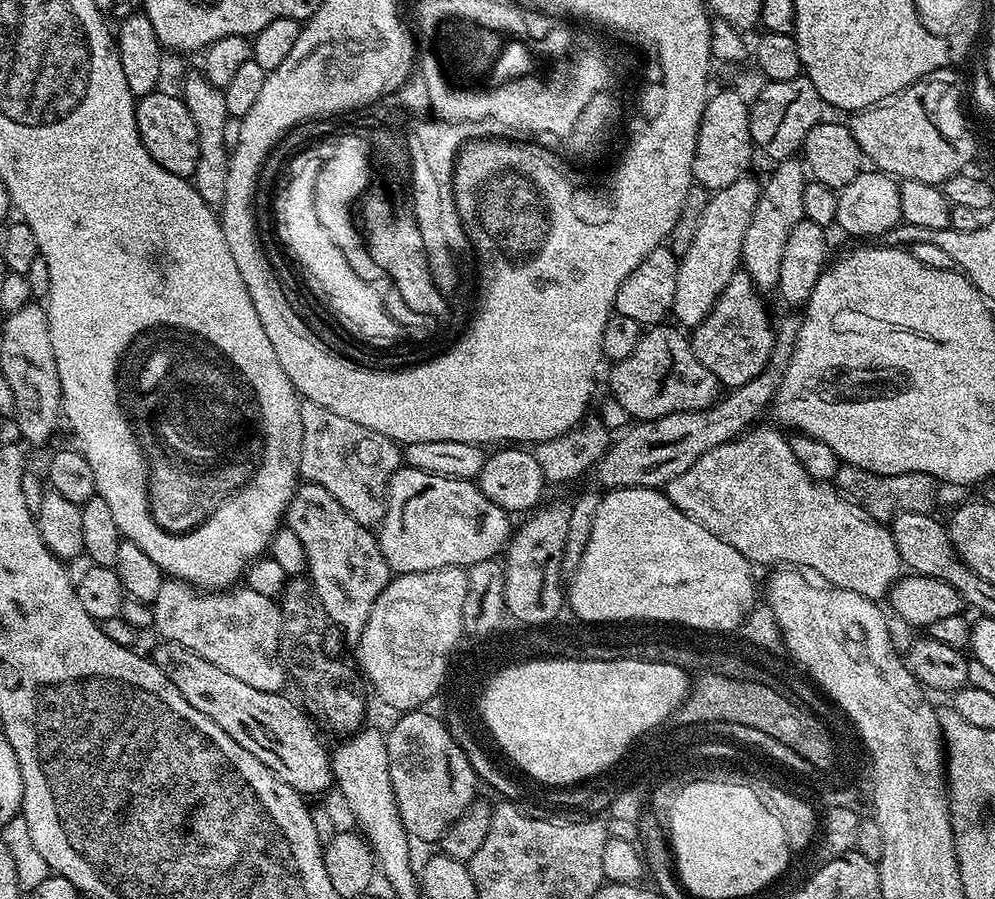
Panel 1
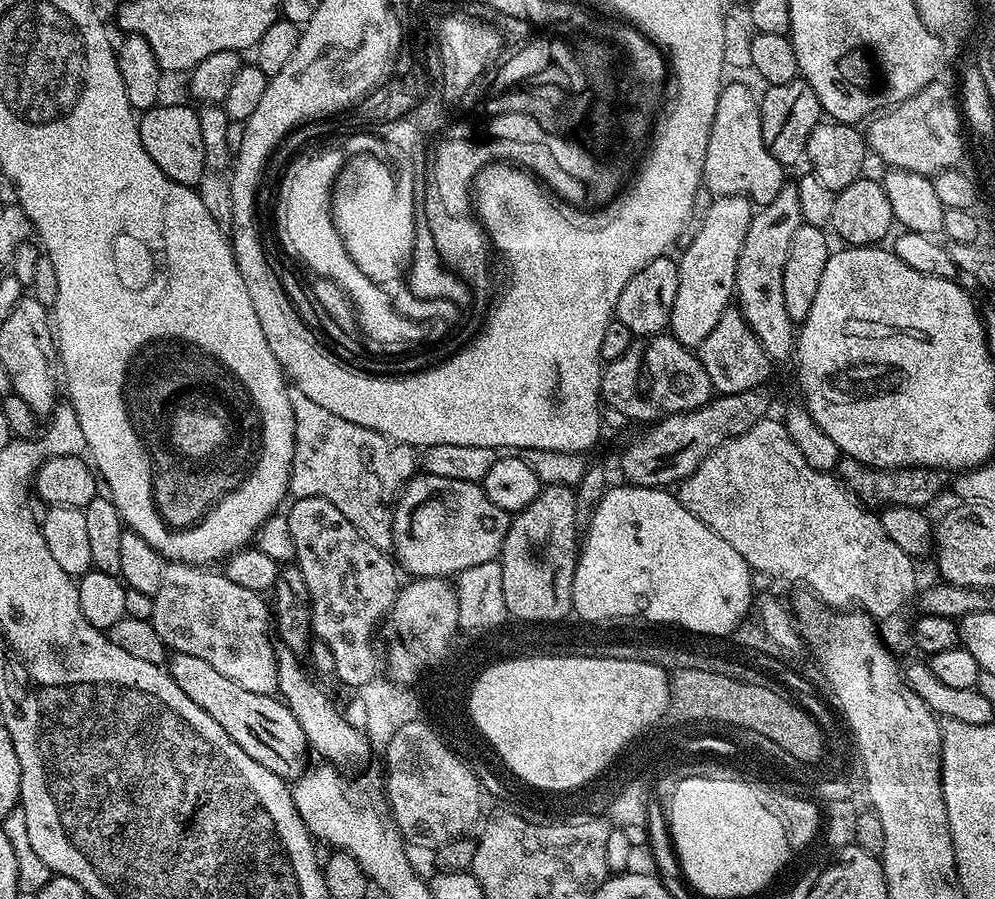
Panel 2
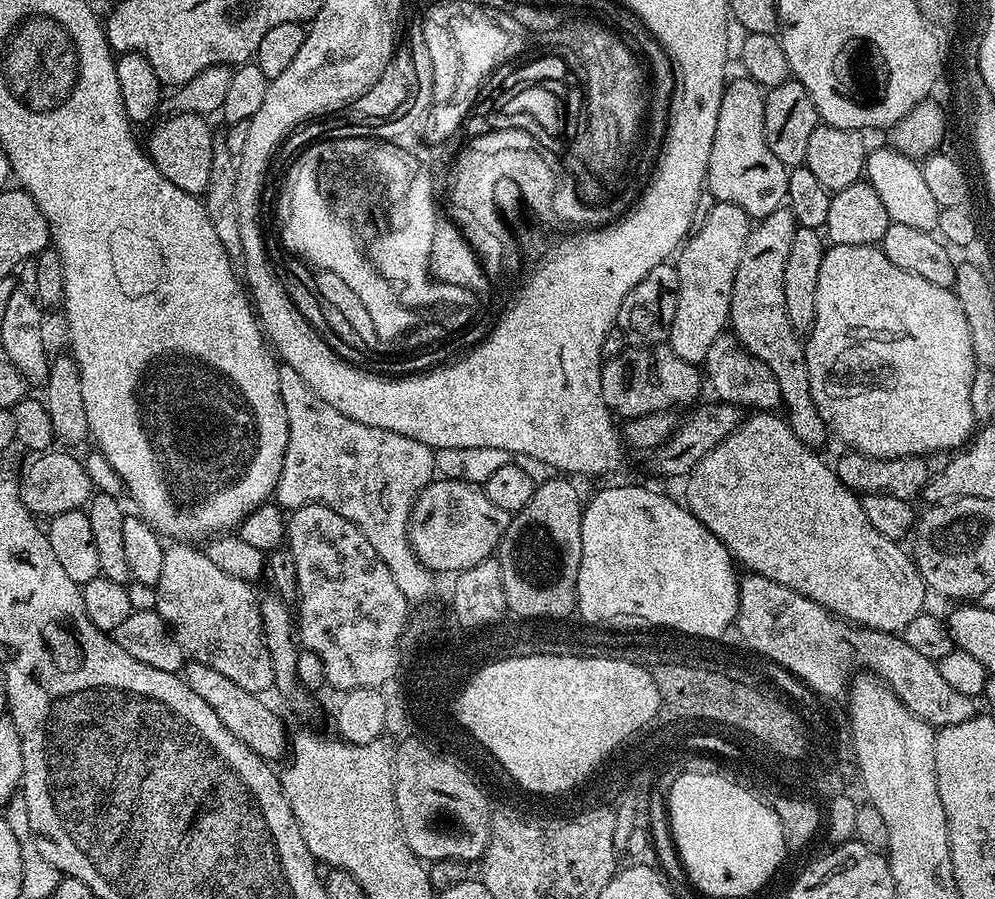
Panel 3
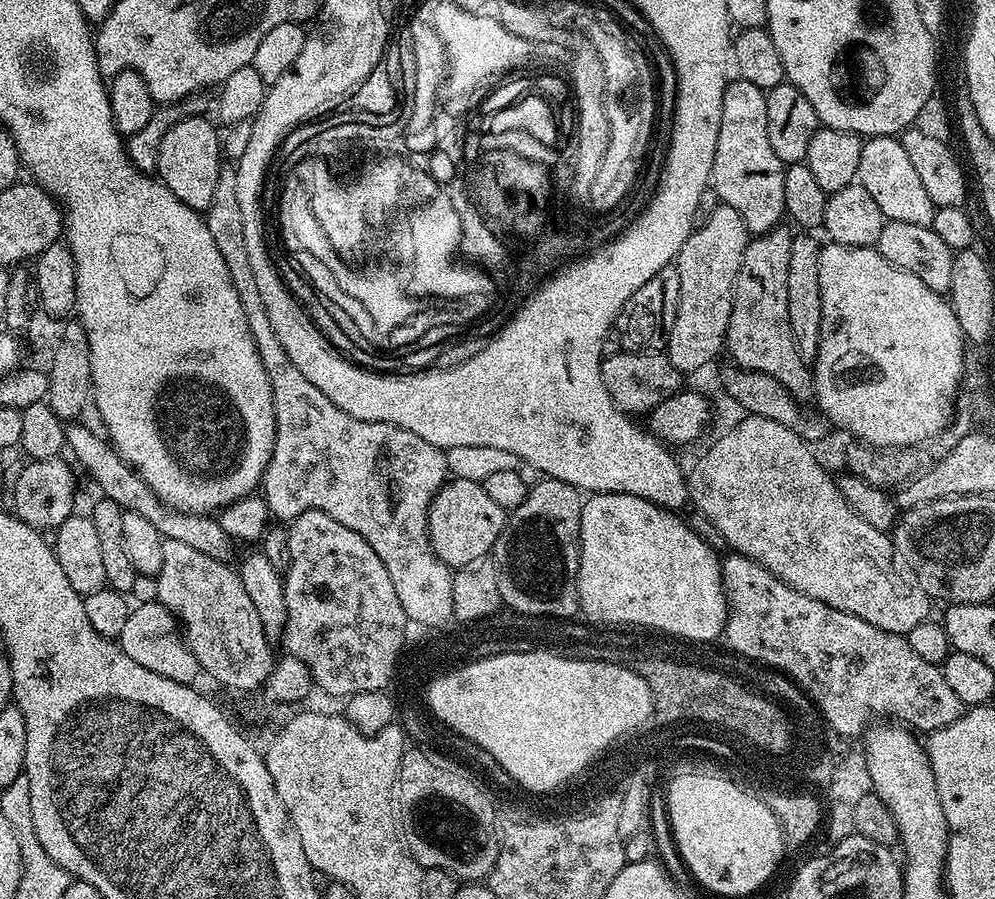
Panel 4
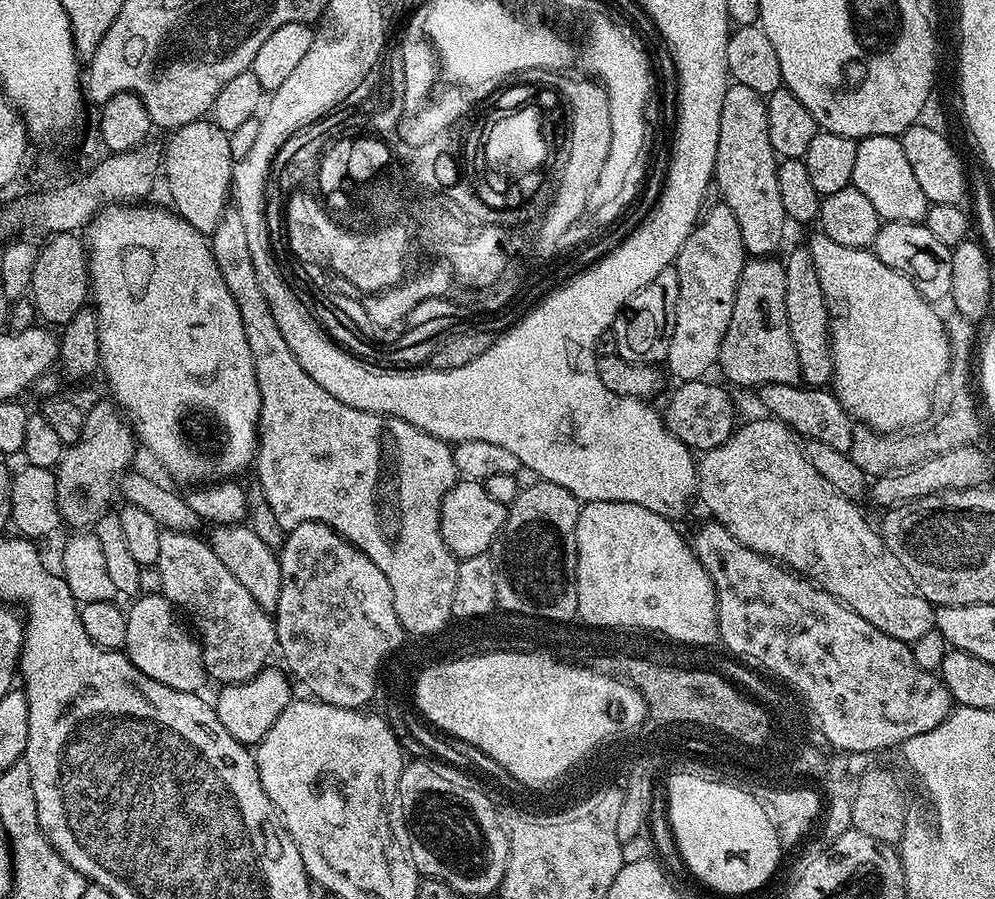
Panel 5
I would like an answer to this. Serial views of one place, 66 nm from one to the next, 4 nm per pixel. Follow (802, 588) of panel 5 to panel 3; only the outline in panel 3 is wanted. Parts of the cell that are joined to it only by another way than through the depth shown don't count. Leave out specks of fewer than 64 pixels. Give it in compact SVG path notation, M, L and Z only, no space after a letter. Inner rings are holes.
M748 574L741 579L740 582L740 601L738 602L738 610L736 611L736 623L734 625L735 631L740 631L740 636L745 640L747 647L755 652L757 656L765 656L774 662L778 662L778 666L782 666L786 670L790 670L804 685L825 701L832 702L832 700L840 700L849 695L850 681L853 679L852 664L866 666L869 673L875 674L879 679L883 680L889 688L892 689L898 699L912 711L918 718L922 718L926 723L932 725L933 728L939 730L946 726L958 726L958 722L966 722L970 718L978 715L978 708L976 708L977 701L971 696L962 694L959 690L954 690L954 686L949 686L942 678L942 674L938 674L938 666L935 660L924 657L918 654L918 650L914 650L910 646L906 646L903 635L893 634L891 632L875 632L872 628L861 628L847 620L841 620L839 616L832 615L828 609L822 607L818 602L814 602L810 598L806 598L802 594L798 594L794 590L790 590L786 586L782 586L778 582L774 582L765 576L757 576L755 574Z

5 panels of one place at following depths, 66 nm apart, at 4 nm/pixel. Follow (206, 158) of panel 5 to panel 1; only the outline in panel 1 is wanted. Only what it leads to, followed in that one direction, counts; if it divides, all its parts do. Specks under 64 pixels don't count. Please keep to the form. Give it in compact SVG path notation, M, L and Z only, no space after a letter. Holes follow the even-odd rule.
M157 90L136 100L138 134L142 138L142 146L150 150L150 158L154 158L158 166L170 170L170 174L190 178L198 166L198 130L183 99L164 91Z

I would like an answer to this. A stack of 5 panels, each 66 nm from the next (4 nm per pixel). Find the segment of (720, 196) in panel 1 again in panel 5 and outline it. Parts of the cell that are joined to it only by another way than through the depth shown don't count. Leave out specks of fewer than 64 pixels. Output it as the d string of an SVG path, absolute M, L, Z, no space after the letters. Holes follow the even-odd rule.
M722 202L707 209L690 238L686 238L674 265L680 283L680 297L676 303L666 367L677 376L677 381L707 377L708 371L719 361L722 338L726 338L726 326L730 326L738 278L745 263L742 230L738 230L734 210Z

